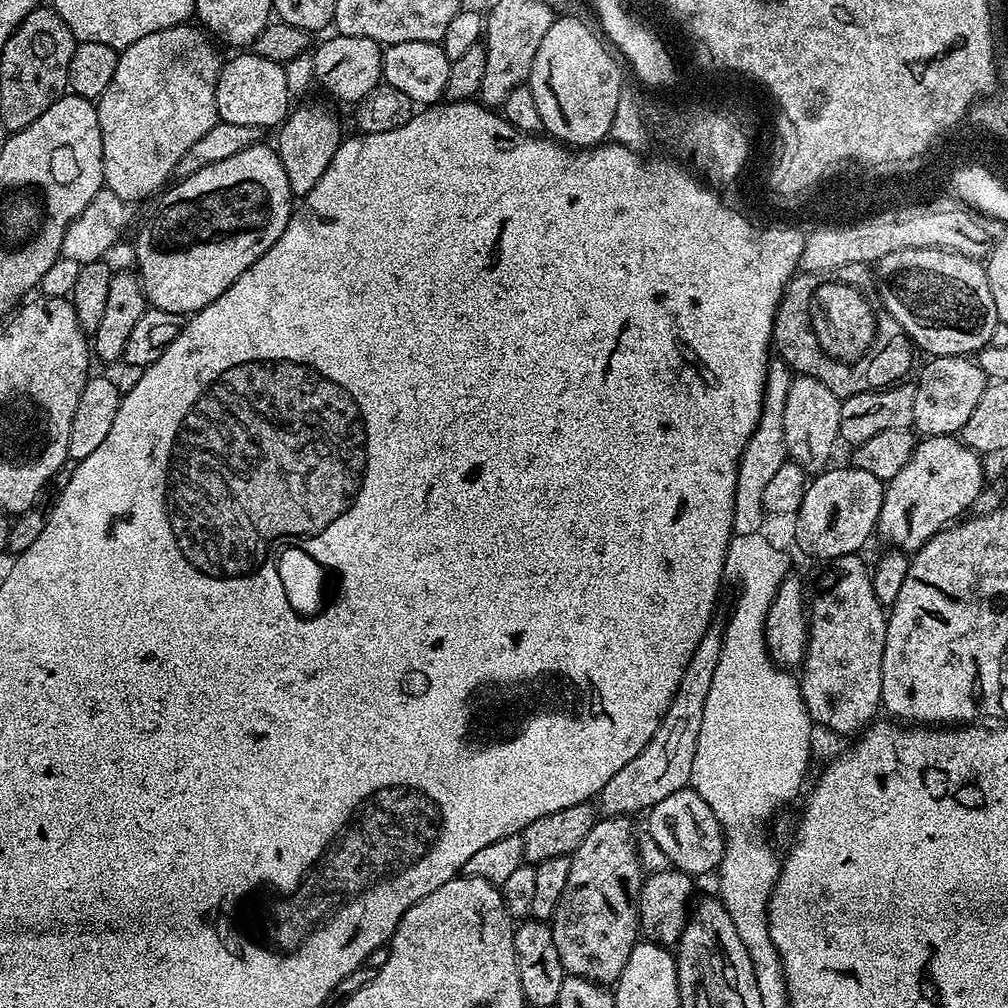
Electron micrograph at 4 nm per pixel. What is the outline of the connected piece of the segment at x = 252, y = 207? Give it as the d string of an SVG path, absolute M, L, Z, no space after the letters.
M255 144L234 154L234 158L214 162L214 166L198 170L198 174L176 180L159 197L161 200L157 202L152 217L141 226L136 236L134 268L144 288L144 299L151 307L181 314L202 311L247 268L254 266L254 262L258 262L258 258L262 258L262 254L266 254L266 250L270 250L278 238L282 238L294 211L294 197L290 182L286 182L286 170L282 170L280 155L275 147L268 145L267 148L266 144Z

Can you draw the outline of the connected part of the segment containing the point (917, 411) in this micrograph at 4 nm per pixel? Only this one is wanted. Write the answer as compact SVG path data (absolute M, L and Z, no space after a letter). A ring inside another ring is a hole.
M936 354L920 372L920 380L915 381L914 418L912 428L921 437L950 436L959 433L966 426L978 398L989 386L989 378L975 359L964 354ZM920 431L920 432L919 432Z

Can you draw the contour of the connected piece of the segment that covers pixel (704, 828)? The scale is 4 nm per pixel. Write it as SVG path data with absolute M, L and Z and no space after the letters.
M692 787L683 788L670 798L662 798L655 806L647 809L648 826L646 832L658 842L659 849L669 859L671 867L699 878L703 872L715 873L724 857L724 831L720 829L714 810L702 802L702 798Z

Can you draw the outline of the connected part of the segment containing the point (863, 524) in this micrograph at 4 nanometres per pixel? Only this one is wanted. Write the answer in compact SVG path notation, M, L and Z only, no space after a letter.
M845 466L845 468L832 468L819 473L809 483L804 491L802 506L794 517L796 523L796 544L808 556L813 556L816 560L831 562L840 556L851 556L859 553L860 547L871 538L872 532L877 531L880 522L880 511L884 501L885 481L874 478L874 474L869 474L861 468Z

